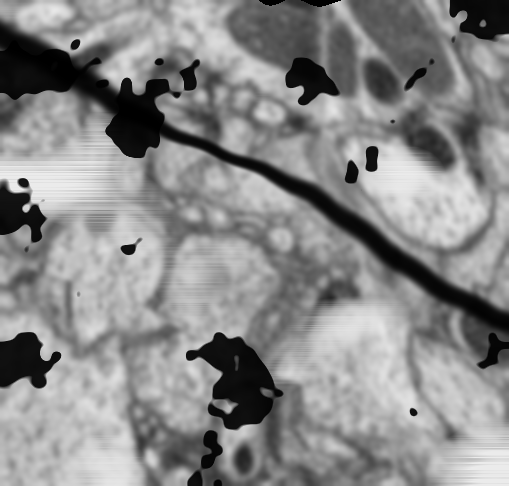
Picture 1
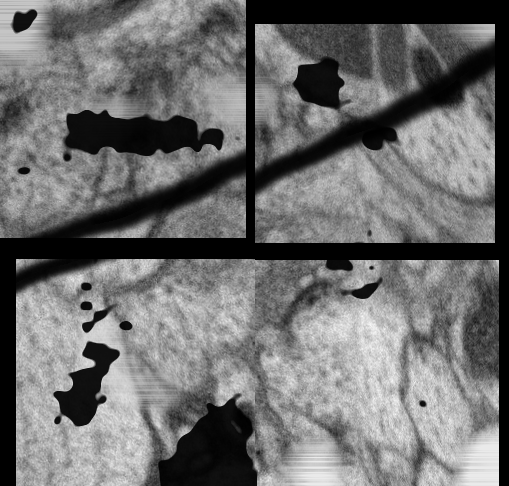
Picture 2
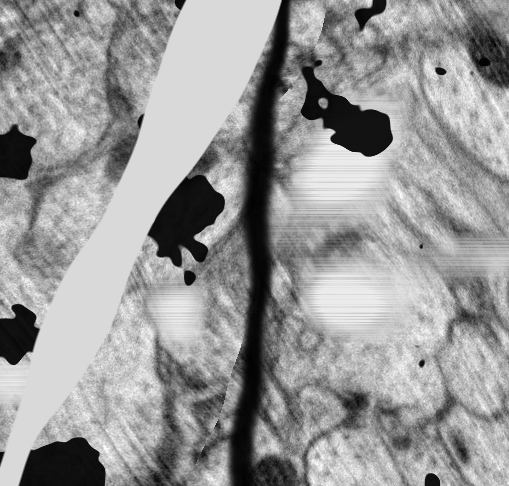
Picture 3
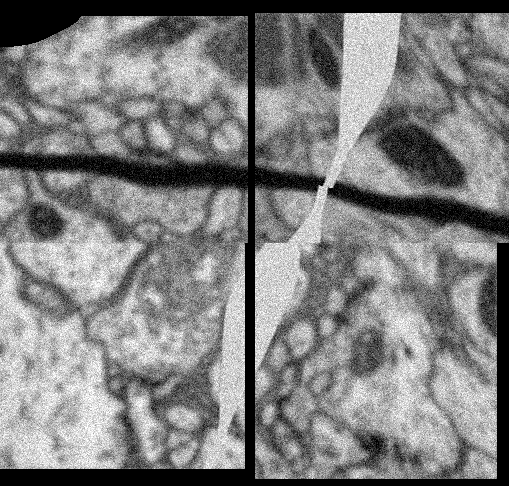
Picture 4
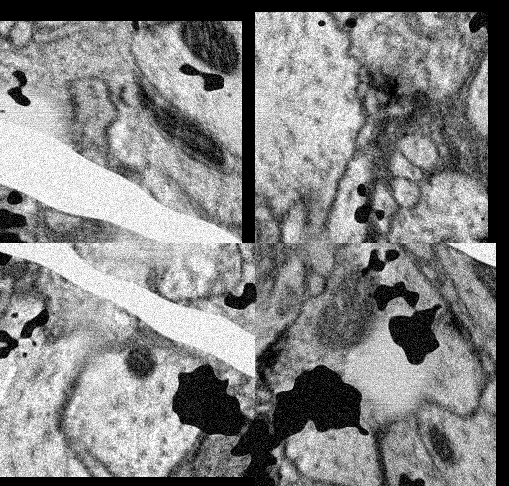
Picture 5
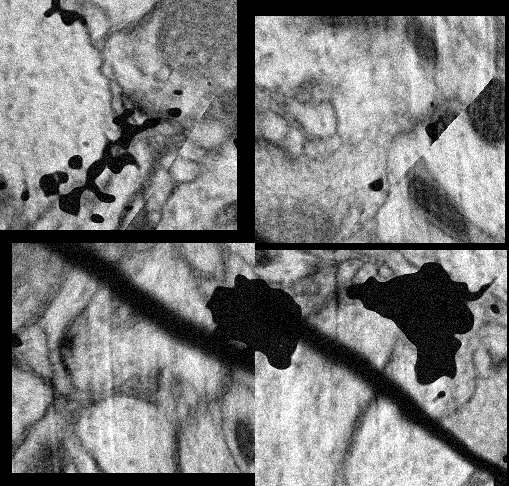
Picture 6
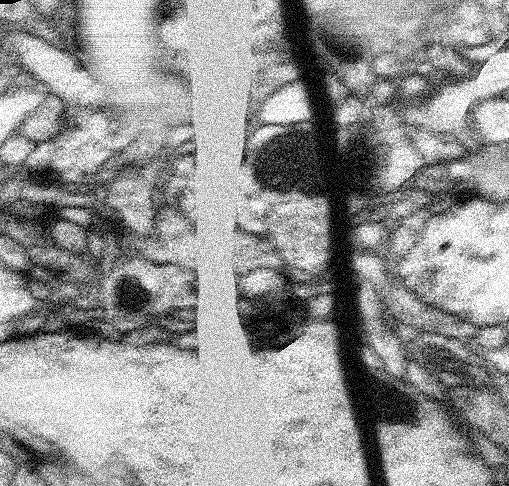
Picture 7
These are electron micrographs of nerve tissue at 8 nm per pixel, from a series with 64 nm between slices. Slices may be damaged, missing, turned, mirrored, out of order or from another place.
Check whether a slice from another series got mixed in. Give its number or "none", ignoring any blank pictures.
7

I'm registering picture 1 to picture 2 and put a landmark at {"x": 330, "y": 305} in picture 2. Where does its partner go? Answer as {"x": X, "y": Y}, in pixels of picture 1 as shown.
{"x": 346, "y": 305}

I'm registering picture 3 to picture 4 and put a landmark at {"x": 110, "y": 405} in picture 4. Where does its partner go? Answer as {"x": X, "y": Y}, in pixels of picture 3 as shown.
{"x": 153, "y": 383}

